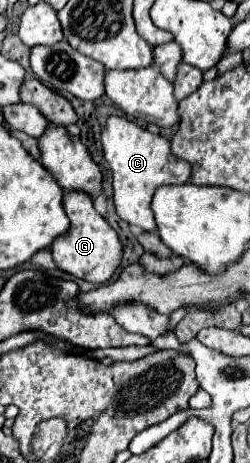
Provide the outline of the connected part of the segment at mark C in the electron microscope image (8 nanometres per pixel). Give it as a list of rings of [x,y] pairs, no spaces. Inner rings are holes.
[[[119,116],[107,118],[101,132],[101,146],[103,158],[113,172],[113,202],[119,218],[127,224],[135,224],[147,232],[153,232],[157,228],[151,210],[151,198],[155,188],[161,184],[185,184],[191,176],[191,166],[185,160],[173,156],[167,138],[151,134],[135,122]]]

